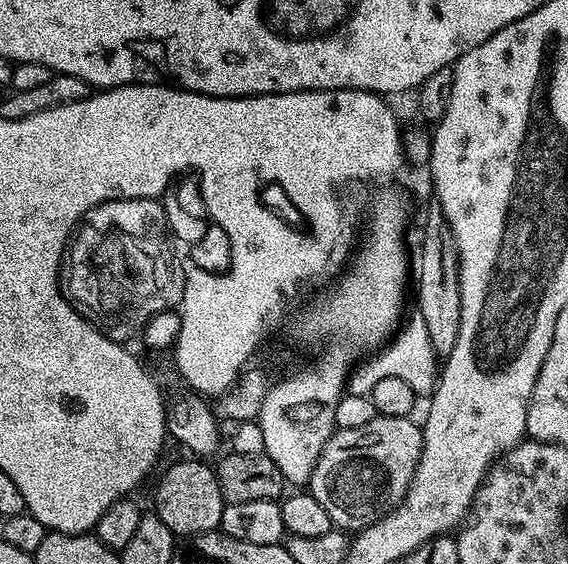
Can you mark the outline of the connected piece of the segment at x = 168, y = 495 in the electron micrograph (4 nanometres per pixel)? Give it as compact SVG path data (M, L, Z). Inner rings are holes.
M183 457L180 463L175 463L159 479L155 487L154 514L176 536L194 537L204 533L211 533L219 527L223 516L223 494L214 470L206 467L206 462L195 457ZM183 535L183 536L182 536Z

